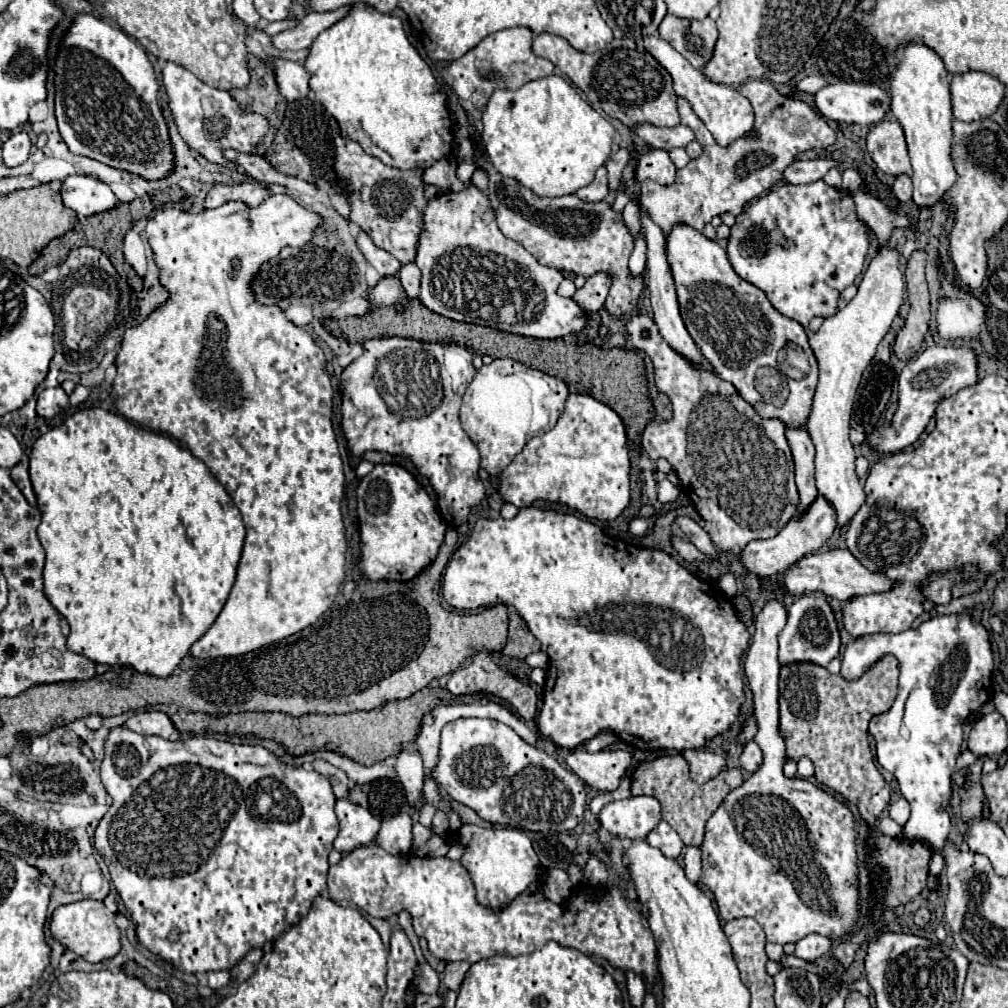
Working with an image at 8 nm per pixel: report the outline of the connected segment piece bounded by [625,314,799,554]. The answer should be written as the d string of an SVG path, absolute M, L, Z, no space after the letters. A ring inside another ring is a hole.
M631 314L629 320L627 320L627 324L625 324L625 328L627 328L627 334L629 334L629 340L631 340L633 348L645 352L645 354L651 358L651 362L653 362L653 372L655 372L655 386L657 386L659 392L663 392L663 394L669 396L669 402L671 402L671 406L673 406L673 418L671 418L669 422L649 424L653 430L651 430L651 428L643 430L643 448L645 448L645 452L651 456L651 460L665 458L665 460L673 466L673 470L675 470L677 476L679 476L679 482L681 482L683 492L691 498L691 502L695 504L697 512L699 512L701 518L705 520L705 526L703 526L703 528L705 528L705 532L711 536L715 550L717 550L717 552L733 552L733 554L739 554L739 550L743 550L743 546L745 546L747 542L751 542L751 540L775 537L786 526L789 520L791 520L791 512L795 512L795 506L799 504L799 496L797 496L797 488L795 488L795 480L793 480L793 458L791 458L789 444L787 444L787 440L785 440L785 424L783 424L781 420L777 420L777 418L761 418L761 416L755 412L755 408L739 396L739 392L735 390L735 386L731 386L729 382L725 382L711 366L703 366L703 364L701 364L701 366L695 366L695 364L693 364L691 360L687 360L683 354L675 352L675 350L661 338L661 334L659 334L659 330L657 330L657 324L655 324L649 316L645 316L645 314ZM641 330L647 330L647 332L649 332L649 338L641 338Z

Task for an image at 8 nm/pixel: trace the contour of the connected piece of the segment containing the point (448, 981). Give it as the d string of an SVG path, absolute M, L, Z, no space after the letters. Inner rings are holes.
M466 961L448 962L445 967L445 974L443 972L443 984L448 990L457 991L469 970L471 964Z

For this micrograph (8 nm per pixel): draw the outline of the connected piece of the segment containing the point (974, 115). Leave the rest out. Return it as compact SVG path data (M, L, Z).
M985 72L955 74L951 80L953 118L963 122L989 118L997 110L1003 90L1005 86Z

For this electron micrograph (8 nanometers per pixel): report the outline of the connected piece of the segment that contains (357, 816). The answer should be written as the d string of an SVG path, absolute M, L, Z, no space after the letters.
M337 800L335 814L341 822L339 836L335 838L335 850L351 852L355 848L367 846L377 838L381 822L365 808L351 804L349 800Z

